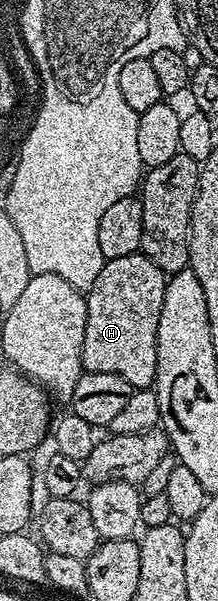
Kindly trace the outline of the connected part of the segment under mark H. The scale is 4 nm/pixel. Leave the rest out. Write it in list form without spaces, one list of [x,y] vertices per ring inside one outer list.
[[[142,252],[104,261],[101,276],[93,280],[93,288],[85,294],[87,319],[83,368],[86,373],[113,372],[113,376],[129,380],[133,388],[156,385],[157,324],[167,280],[168,275]]]

